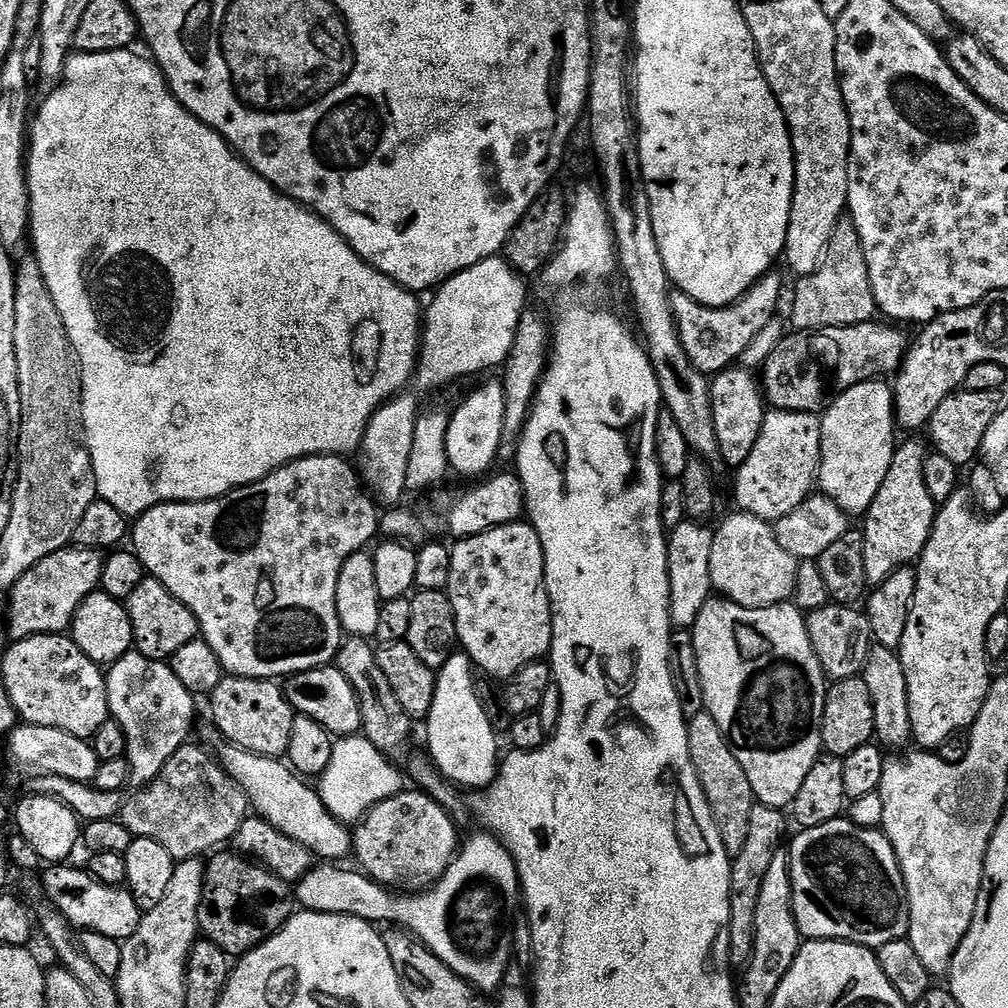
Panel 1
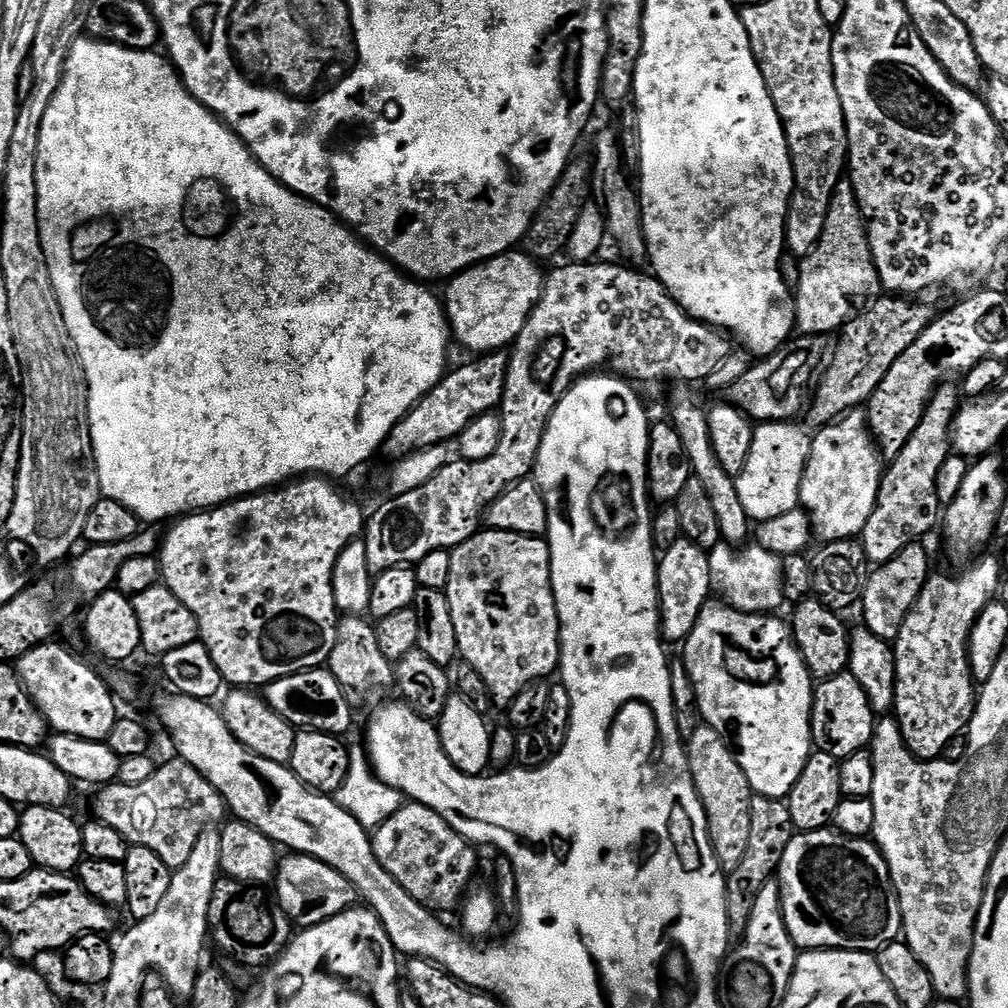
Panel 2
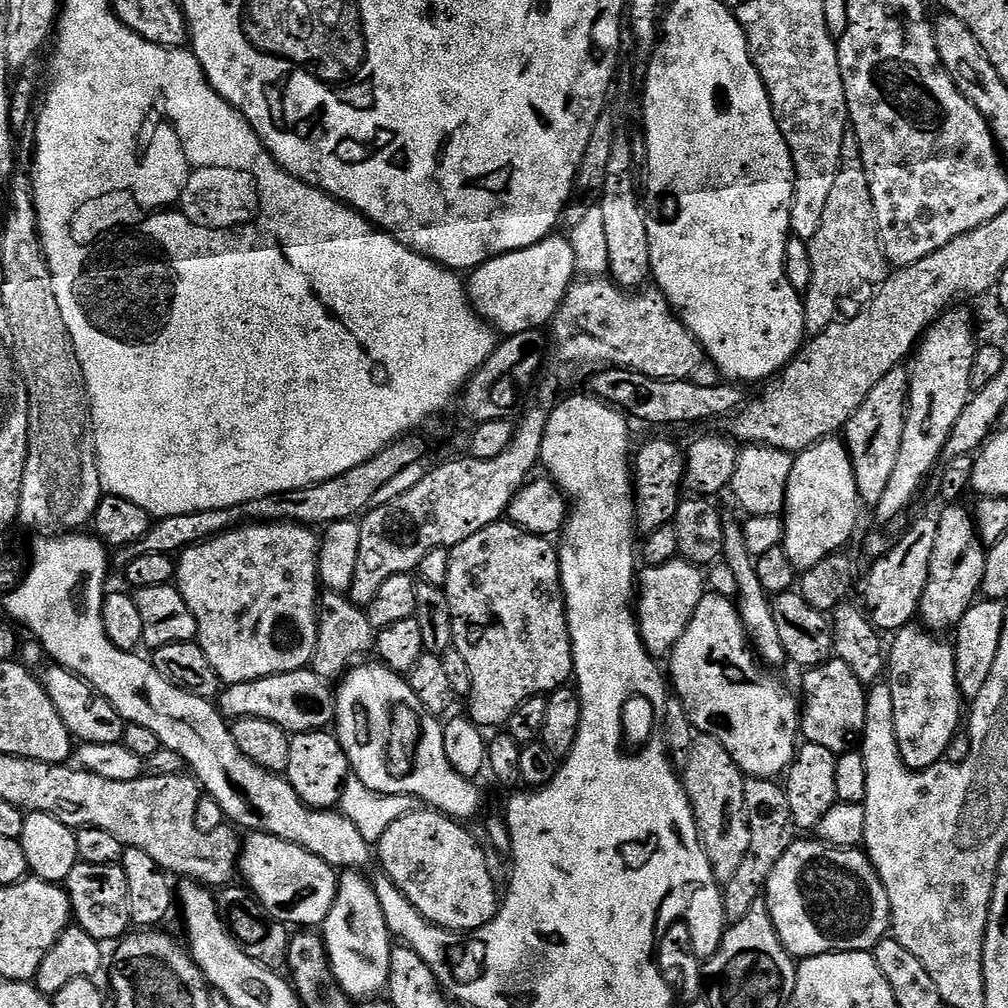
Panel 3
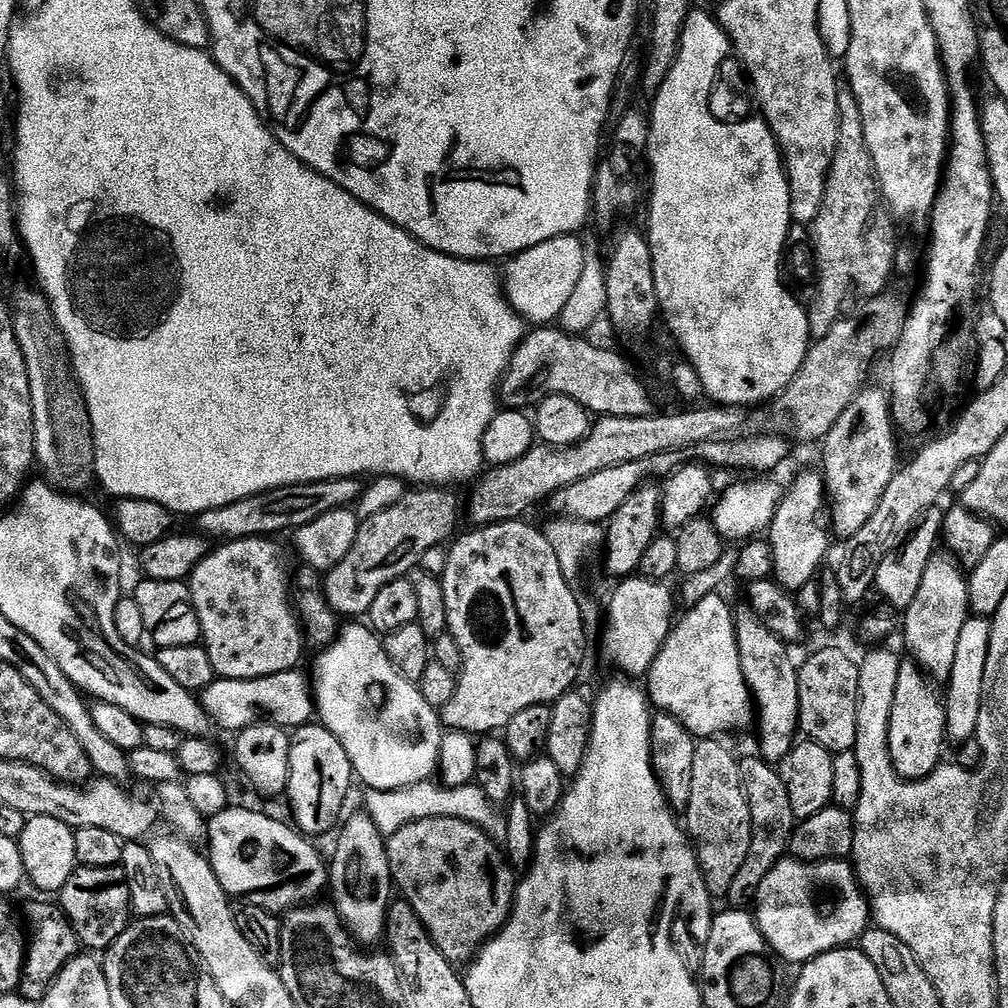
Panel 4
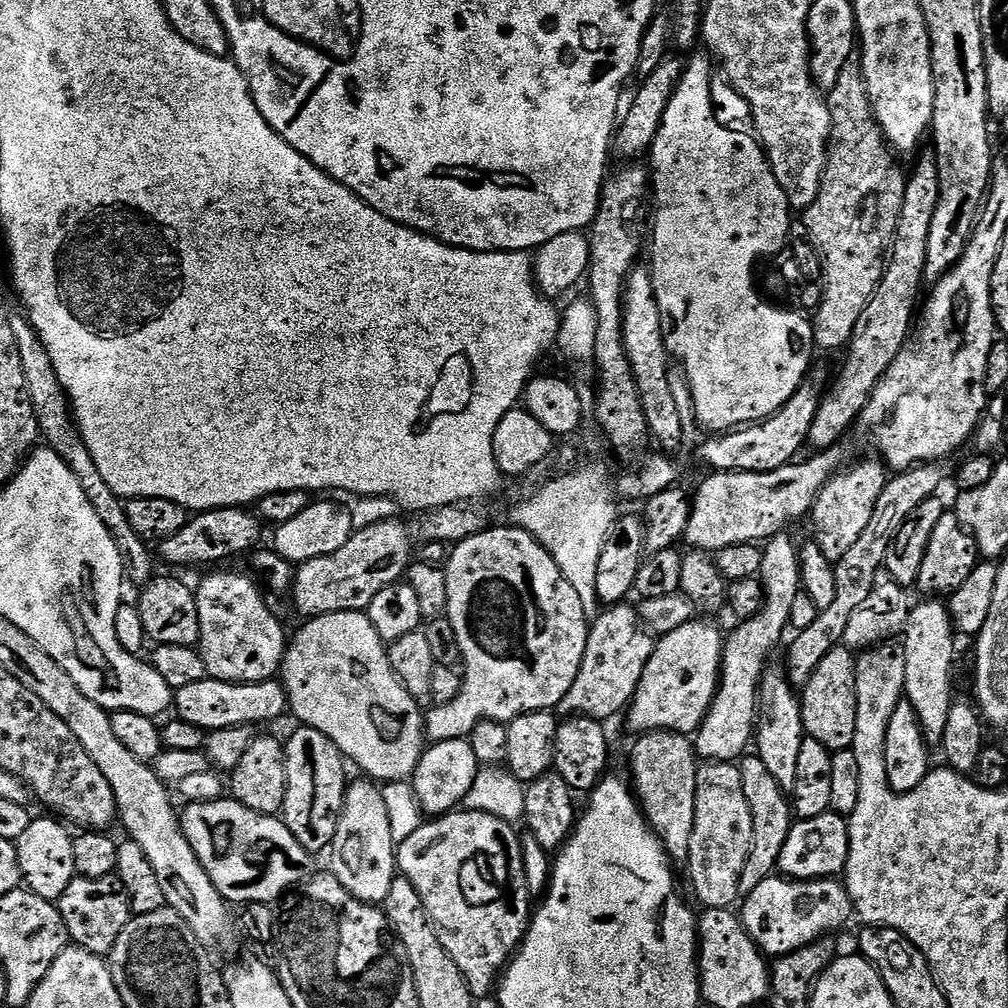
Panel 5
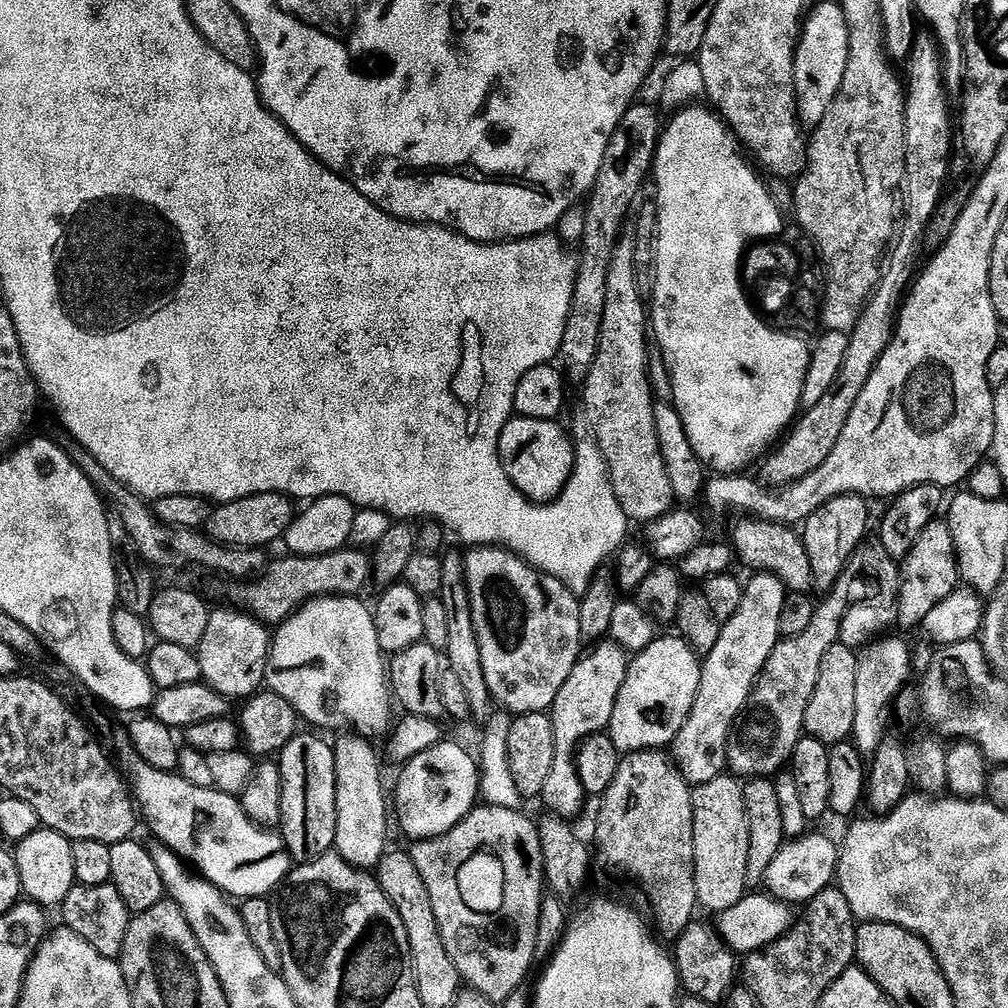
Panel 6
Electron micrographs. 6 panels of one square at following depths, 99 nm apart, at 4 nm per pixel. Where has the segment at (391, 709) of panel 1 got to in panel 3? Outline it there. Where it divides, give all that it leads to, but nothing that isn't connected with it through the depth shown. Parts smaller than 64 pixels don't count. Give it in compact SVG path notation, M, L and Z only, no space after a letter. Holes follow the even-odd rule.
M325 589L321 593L318 606L318 646L312 655L310 671L323 680L339 682L353 666L359 665L367 657L364 656L367 652L373 651L377 629L373 628L367 611L361 605L352 603L343 593Z

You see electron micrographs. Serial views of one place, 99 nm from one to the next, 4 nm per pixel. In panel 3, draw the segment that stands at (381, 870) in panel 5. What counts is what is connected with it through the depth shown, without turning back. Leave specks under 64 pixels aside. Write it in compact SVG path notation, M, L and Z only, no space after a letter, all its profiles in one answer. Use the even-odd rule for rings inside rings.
M360 870L339 873L334 906L322 925L324 949L328 951L332 974L340 989L357 1001L376 996L379 992L381 995L387 989L394 947L394 937L386 926L375 883L364 875Z

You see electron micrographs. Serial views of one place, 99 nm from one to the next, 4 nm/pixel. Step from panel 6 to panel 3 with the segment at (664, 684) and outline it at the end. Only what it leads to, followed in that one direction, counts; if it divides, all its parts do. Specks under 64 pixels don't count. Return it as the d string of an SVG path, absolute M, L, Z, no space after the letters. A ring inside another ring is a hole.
M709 591L698 602L698 610L694 610L694 618L690 618L690 626L686 626L686 634L678 638L670 657L670 688L675 699L682 702L686 714L690 718L693 729L697 733L713 736L734 758L745 777L761 776L767 780L780 778L787 773L796 749L802 740L800 730L801 705L788 693L788 688L780 680L775 680L762 667L753 647L748 643L748 635L736 613L735 603L718 593Z

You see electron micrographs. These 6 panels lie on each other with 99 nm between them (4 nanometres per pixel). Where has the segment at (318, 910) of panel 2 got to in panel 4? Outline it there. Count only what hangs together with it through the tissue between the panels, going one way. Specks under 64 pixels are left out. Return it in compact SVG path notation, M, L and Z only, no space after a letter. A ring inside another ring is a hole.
M229 806L222 814L211 817L208 824L208 849L206 855L212 863L218 882L222 882L222 890L230 898L236 896L240 900L249 900L251 907L273 914L283 914L293 908L299 908L315 901L320 891L327 889L330 884L330 868L320 857L311 839L305 838L291 823L283 824L272 816L262 812L250 812L246 808Z

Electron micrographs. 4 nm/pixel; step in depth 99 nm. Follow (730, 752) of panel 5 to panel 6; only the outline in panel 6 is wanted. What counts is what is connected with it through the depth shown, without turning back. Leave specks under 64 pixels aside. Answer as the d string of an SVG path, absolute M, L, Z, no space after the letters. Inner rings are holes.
M761 571L753 576L756 577L744 584L742 606L738 606L730 619L723 621L718 642L714 642L714 650L706 654L696 701L670 748L671 755L679 763L680 772L693 786L725 775L728 768L728 742L741 719L740 711L749 707L760 671L782 639L782 602L786 602L789 591L776 574Z

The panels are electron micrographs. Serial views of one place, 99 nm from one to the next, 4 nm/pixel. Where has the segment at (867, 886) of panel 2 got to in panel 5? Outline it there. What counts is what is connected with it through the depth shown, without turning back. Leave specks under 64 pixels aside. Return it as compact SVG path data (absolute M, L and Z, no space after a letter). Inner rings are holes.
M773 874L769 880L762 882L762 886L758 886L758 890L754 890L748 896L743 897L743 904L742 927L748 933L748 937L755 942L757 948L768 958L785 956L794 950L806 947L807 944L813 944L815 940L832 934L828 932L842 927L848 919L853 919L854 916L852 899L848 897L848 890L836 878L796 880L781 878L779 875Z

